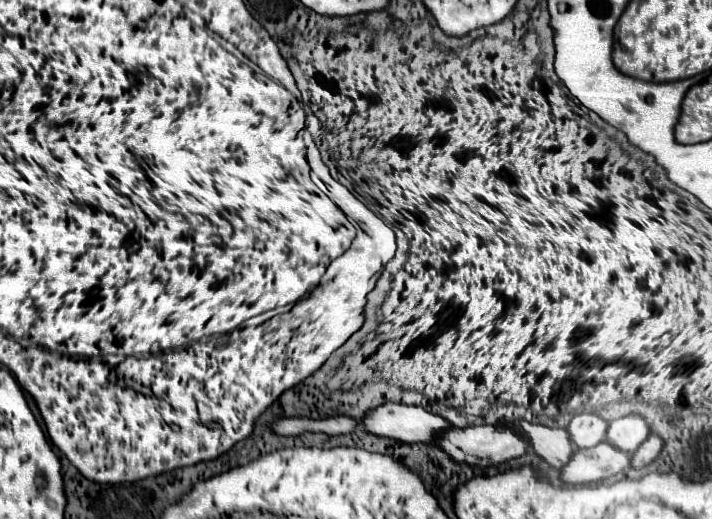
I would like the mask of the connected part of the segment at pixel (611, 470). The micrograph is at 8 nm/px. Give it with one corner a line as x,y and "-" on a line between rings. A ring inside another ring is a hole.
602,441
596,447
578,449
562,469
562,479
568,483
596,483
630,467
632,453
626,455
626,451
618,451
618,447

